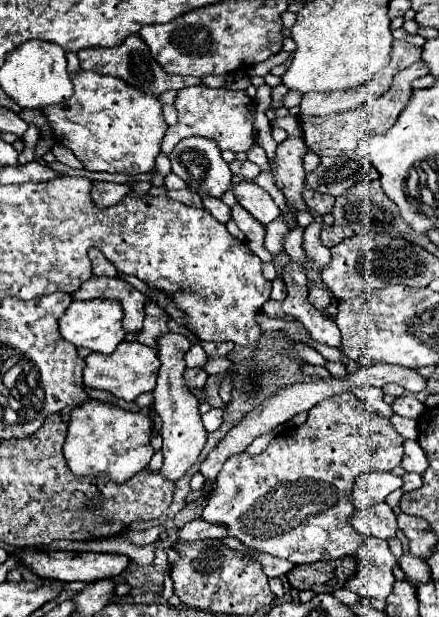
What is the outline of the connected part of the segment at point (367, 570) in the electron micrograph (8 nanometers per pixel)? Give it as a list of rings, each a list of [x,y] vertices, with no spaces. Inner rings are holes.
[[[367,538],[363,546],[359,546],[357,556],[363,564],[357,576],[345,584],[345,588],[363,598],[385,600],[393,590],[393,566],[397,564],[397,558],[391,554],[387,540]]]

